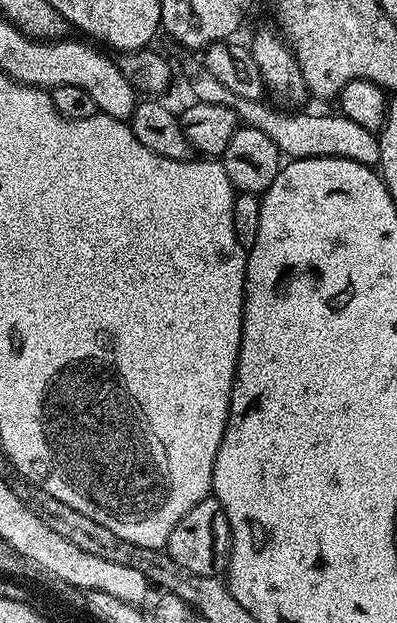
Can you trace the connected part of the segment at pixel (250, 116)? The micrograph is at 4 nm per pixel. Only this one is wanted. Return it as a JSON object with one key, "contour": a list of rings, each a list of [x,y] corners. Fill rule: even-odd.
{"contour":[[[165,38],[163,50],[167,53],[169,58],[172,58],[177,65],[177,68],[181,69],[185,79],[188,81],[192,97],[195,100],[204,103],[218,103],[219,106],[228,106],[231,110],[234,110],[237,118],[247,127],[254,130],[260,130],[264,135],[269,135],[270,139],[276,146],[279,147],[281,154],[290,158],[291,160],[300,160],[302,158],[350,158],[355,162],[362,163],[363,165],[377,166],[380,161],[381,151],[379,138],[376,133],[367,131],[366,128],[361,127],[358,123],[354,123],[353,120],[346,119],[341,113],[334,113],[334,115],[322,115],[320,113],[296,113],[300,111],[294,111],[292,115],[288,115],[286,111],[277,111],[275,108],[268,104],[266,105],[263,100],[250,100],[243,99],[240,95],[236,95],[234,91],[229,91],[222,83],[219,83],[218,79],[210,75],[209,69],[204,63],[189,50],[185,50],[183,46],[177,44],[172,38]]]}

